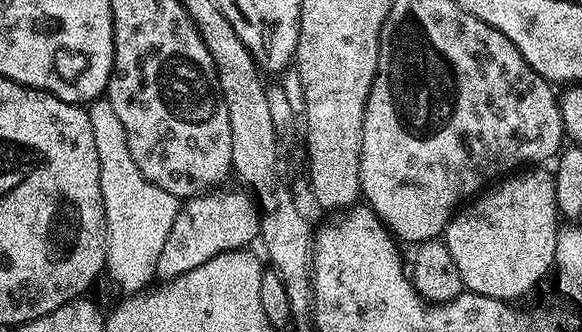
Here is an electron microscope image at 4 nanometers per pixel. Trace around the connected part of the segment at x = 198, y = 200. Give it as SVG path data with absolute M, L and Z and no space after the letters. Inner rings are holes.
M211 190L204 195L190 197L180 207L177 218L173 222L173 230L169 234L169 238L165 238L165 250L161 254L161 258L157 258L155 274L160 281L175 280L184 272L197 270L197 266L209 262L209 258L213 258L222 252L238 252L251 246L254 240L256 243L257 237L260 235L261 213L253 203L252 197L243 190L238 190L239 192L219 191L223 190Z

